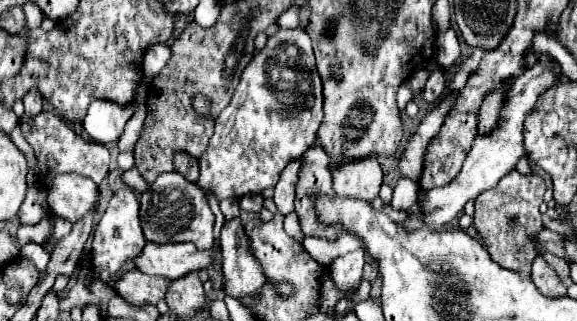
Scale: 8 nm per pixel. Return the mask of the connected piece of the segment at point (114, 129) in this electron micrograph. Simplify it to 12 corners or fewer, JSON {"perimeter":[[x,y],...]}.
{"perimeter":[[142,75],[128,105],[92,101],[84,131],[98,143],[116,143],[148,93]]}

